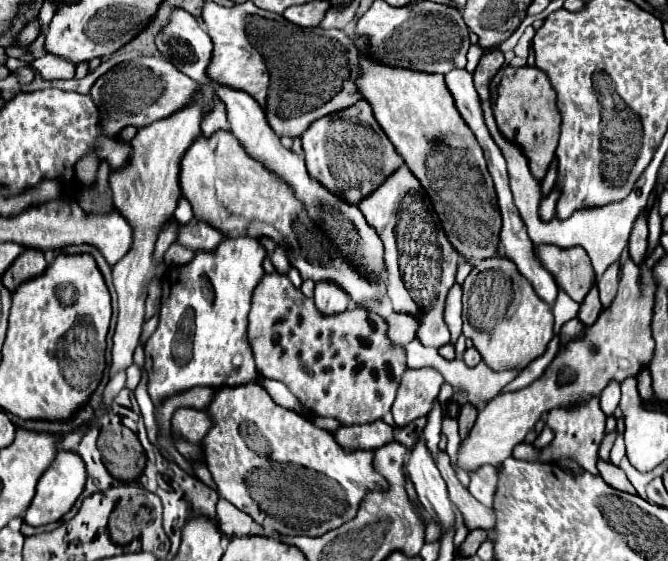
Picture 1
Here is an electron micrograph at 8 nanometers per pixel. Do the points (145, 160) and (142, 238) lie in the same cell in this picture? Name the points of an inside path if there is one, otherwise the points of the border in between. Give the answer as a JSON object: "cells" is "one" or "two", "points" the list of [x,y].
{"cells":"one","points":[[152,166]]}

